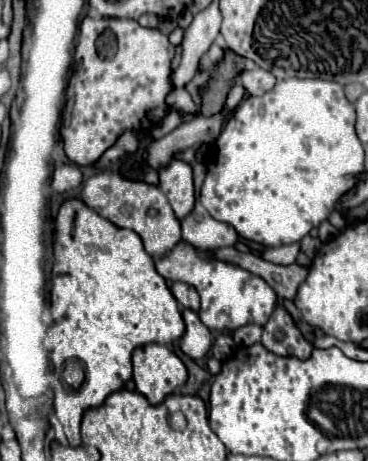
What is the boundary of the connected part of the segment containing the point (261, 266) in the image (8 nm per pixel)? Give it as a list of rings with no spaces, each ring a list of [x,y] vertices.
[[[235,247],[215,249],[213,253],[221,261],[235,263],[235,265],[251,271],[253,275],[261,277],[267,285],[271,285],[271,289],[279,297],[285,297],[289,301],[295,301],[297,289],[303,285],[305,277],[309,275],[309,267],[303,267],[303,265],[297,265],[297,263],[293,263],[293,265],[275,265],[275,263],[269,263],[269,261],[261,259],[259,255],[241,253]]]

